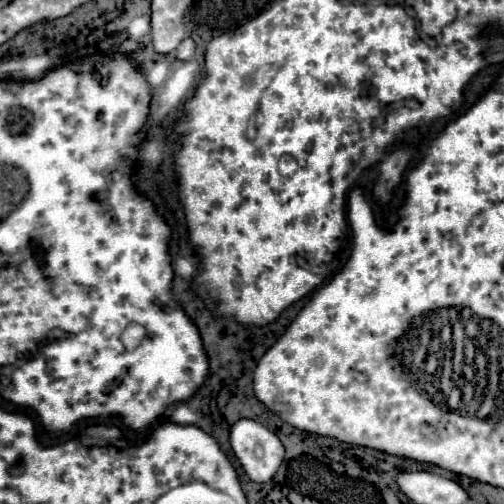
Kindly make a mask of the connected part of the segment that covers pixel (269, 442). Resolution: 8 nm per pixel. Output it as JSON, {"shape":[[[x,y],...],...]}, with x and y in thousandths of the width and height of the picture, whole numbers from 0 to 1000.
{"shape":[[[474,831],[456,859],[456,883],[490,946],[506,958],[538,954],[562,919],[565,893],[554,867],[510,835]]]}

